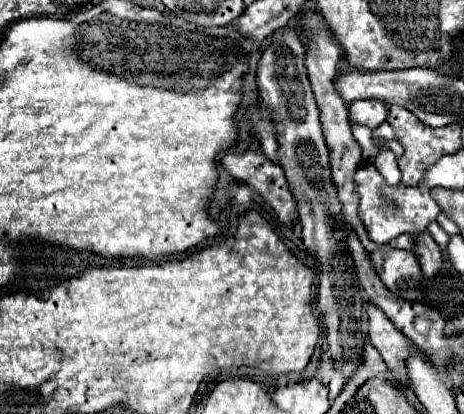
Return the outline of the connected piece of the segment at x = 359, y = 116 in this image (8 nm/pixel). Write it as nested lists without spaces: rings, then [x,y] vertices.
[[[353,101],[349,105],[349,119],[355,123],[369,125],[371,129],[377,129],[387,119],[387,105],[385,101]]]

